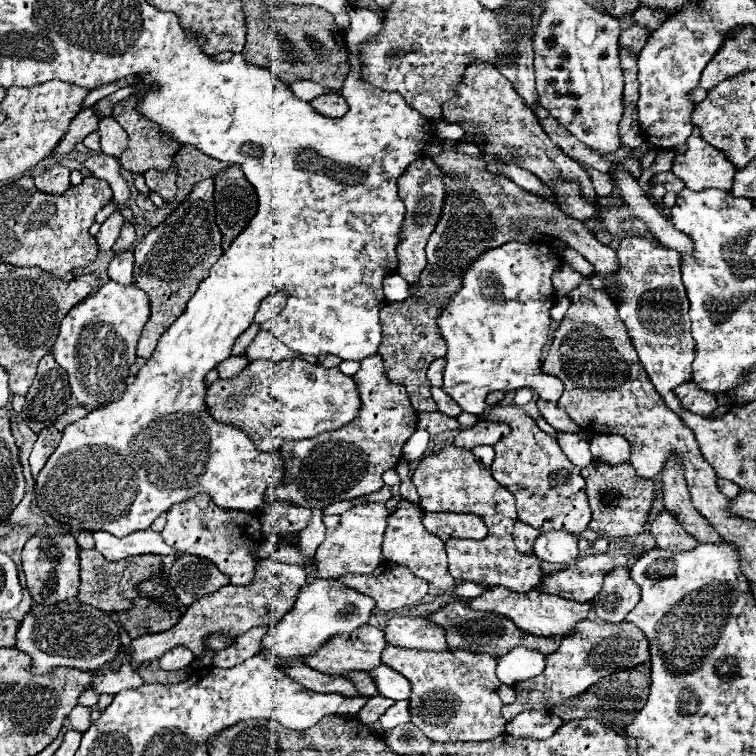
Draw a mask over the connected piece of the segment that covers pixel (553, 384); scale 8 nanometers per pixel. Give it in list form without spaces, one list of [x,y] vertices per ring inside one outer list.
[[[509,242],[509,244],[503,244],[501,248],[493,248],[489,252],[485,252],[463,276],[463,288],[459,290],[459,294],[455,294],[449,304],[445,306],[445,310],[441,312],[437,324],[439,324],[439,330],[443,334],[443,338],[447,340],[447,346],[449,346],[449,352],[445,356],[447,360],[447,366],[445,366],[445,384],[443,384],[443,390],[465,410],[465,412],[471,412],[471,414],[481,414],[485,410],[485,396],[493,390],[501,390],[501,392],[513,392],[513,390],[519,390],[519,388],[531,388],[535,390],[543,400],[549,400],[549,402],[557,402],[561,398],[561,394],[564,391],[564,385],[561,380],[557,380],[555,376],[545,374],[541,370],[541,352],[543,352],[543,346],[547,344],[549,340],[549,326],[551,326],[551,314],[549,310],[553,308],[553,284],[551,284],[551,276],[555,272],[555,268],[561,264],[561,258],[557,254],[553,254],[553,250],[549,250],[547,244],[543,242],[529,242],[529,244],[519,244],[519,242]]]

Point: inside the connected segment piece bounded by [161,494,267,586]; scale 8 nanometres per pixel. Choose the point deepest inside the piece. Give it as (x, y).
(230, 539)

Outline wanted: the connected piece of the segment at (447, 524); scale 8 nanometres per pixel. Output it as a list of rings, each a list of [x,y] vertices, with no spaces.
[[[433,512],[423,516],[423,526],[441,538],[443,542],[451,538],[471,538],[481,540],[487,536],[487,526],[481,518],[473,514],[455,514],[455,512]]]

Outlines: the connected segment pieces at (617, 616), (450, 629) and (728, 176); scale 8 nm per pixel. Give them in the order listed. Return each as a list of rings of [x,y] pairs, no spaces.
[[[617,566],[605,574],[603,588],[593,600],[593,610],[601,620],[619,624],[637,606],[639,598],[641,590],[637,590],[637,584],[629,578],[629,568]]]
[[[463,600],[451,602],[445,608],[437,610],[435,614],[429,614],[427,618],[433,624],[437,624],[437,626],[441,626],[445,630],[445,638],[447,638],[449,650],[469,650],[473,654],[491,654],[491,656],[499,658],[499,656],[507,654],[507,650],[523,644],[525,648],[533,648],[533,650],[537,650],[537,652],[547,656],[551,652],[555,652],[559,648],[559,642],[561,642],[561,638],[539,638],[539,636],[527,634],[527,632],[519,630],[509,618],[505,618],[501,614],[495,614],[495,612],[473,610]]]
[[[697,126],[693,128],[693,134],[687,138],[685,144],[687,150],[675,156],[671,172],[681,178],[685,186],[693,192],[701,192],[707,188],[719,188],[729,192],[733,186],[733,174],[737,170],[729,162],[729,158],[709,146],[701,138]]]

